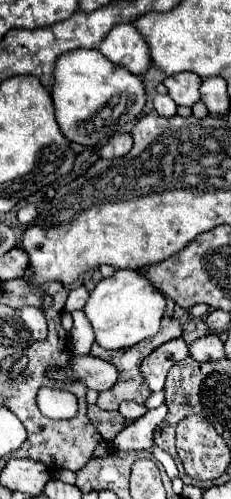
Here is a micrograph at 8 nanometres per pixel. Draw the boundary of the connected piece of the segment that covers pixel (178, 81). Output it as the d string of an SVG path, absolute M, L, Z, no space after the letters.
M181 72L165 78L165 86L169 90L169 96L179 104L179 106L193 106L199 102L199 86L201 78L193 72Z

